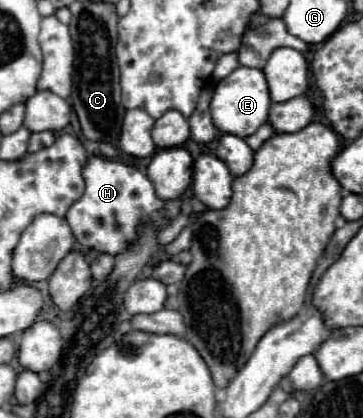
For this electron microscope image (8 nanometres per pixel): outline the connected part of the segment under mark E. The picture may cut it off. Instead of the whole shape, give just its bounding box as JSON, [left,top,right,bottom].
[211,67,271,139]

